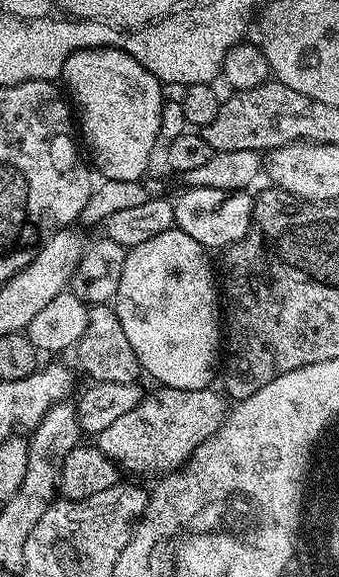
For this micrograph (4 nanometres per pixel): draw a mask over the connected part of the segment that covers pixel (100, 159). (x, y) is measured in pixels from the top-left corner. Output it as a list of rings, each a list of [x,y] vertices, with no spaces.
[[[80,49],[75,54],[66,66],[69,84],[64,88],[79,114],[79,133],[95,169],[97,164],[96,172],[107,181],[142,180],[161,133],[162,82],[130,61],[131,55],[123,51],[103,53],[99,49],[91,53]]]

